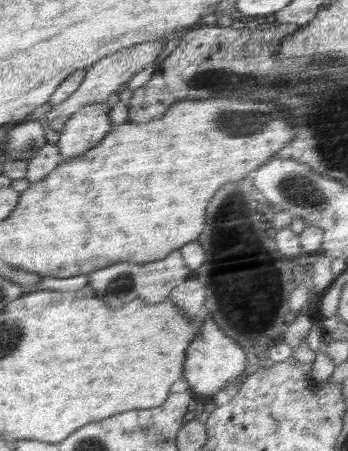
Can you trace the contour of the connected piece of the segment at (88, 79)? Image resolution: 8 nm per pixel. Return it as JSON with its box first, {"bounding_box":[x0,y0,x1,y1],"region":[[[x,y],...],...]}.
{"bounding_box":[42,38,166,132],"region":[[[166,38],[155,40],[154,42],[143,42],[137,44],[137,46],[131,46],[119,50],[114,54],[105,56],[102,60],[99,60],[96,64],[93,64],[88,70],[86,70],[86,76],[84,80],[79,84],[79,87],[75,89],[68,98],[53,107],[51,112],[47,112],[47,116],[42,118],[47,121],[49,128],[61,132],[65,122],[82,106],[88,106],[89,104],[100,104],[100,102],[107,101],[107,98],[112,92],[121,90],[133,77],[149,64],[154,64],[156,58],[165,48]]]}

